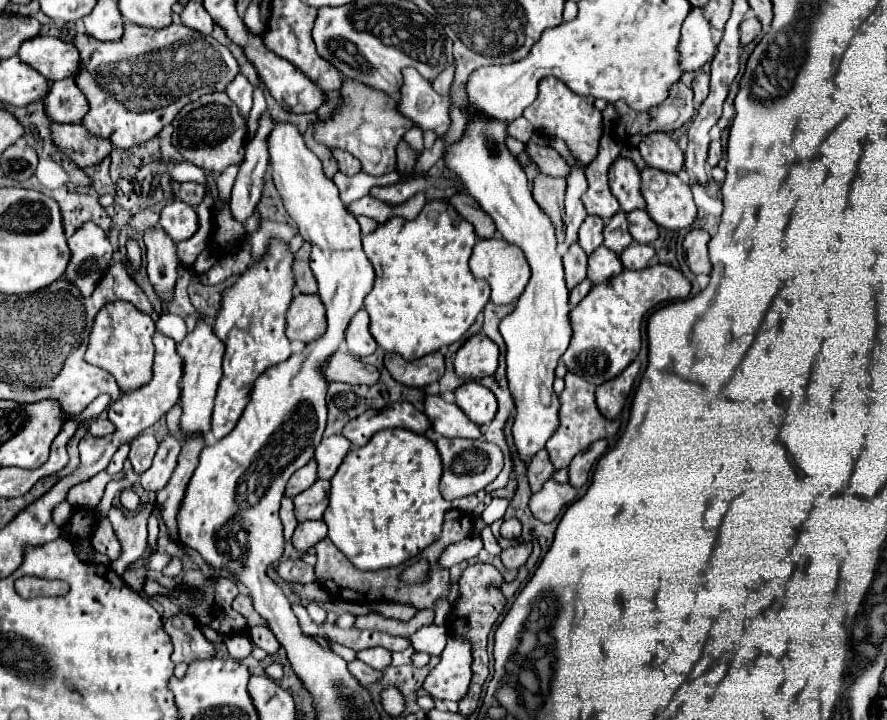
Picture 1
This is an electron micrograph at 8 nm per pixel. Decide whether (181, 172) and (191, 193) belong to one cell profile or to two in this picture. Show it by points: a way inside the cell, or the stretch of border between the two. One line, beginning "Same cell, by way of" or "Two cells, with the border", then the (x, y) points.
Two cells, with the border (173, 182), (178, 182), (179, 184), (185, 182), (199, 183), (207, 189)

